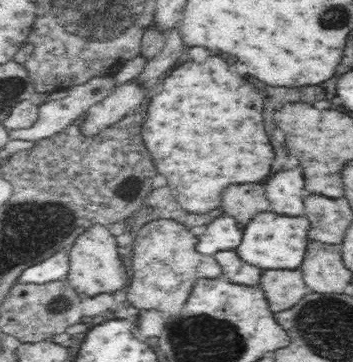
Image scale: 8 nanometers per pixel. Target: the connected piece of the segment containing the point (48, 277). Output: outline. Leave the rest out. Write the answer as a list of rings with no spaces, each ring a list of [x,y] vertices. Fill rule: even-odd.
[[[57,251],[43,260],[43,263],[33,265],[27,271],[23,271],[18,283],[46,284],[63,281],[68,279],[69,271],[71,271],[69,251]]]

